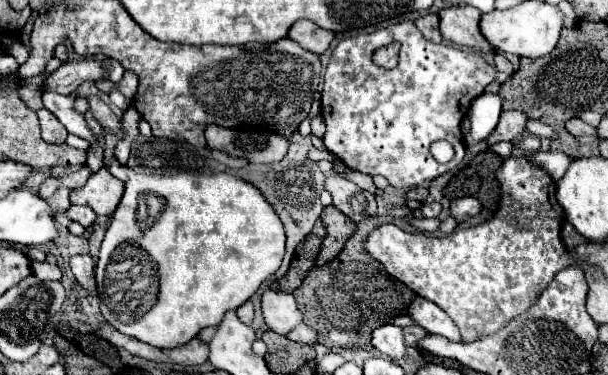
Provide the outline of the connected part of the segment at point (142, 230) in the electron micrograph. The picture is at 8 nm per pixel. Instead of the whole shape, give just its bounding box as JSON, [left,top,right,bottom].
[97,160,285,348]

